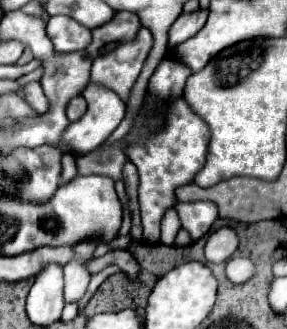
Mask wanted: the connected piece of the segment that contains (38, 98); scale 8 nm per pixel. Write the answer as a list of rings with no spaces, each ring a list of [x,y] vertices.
[[[29,82],[29,84],[21,86],[21,90],[25,92],[25,100],[31,104],[31,108],[33,108],[35,112],[39,112],[39,114],[47,112],[49,102],[39,82]]]

